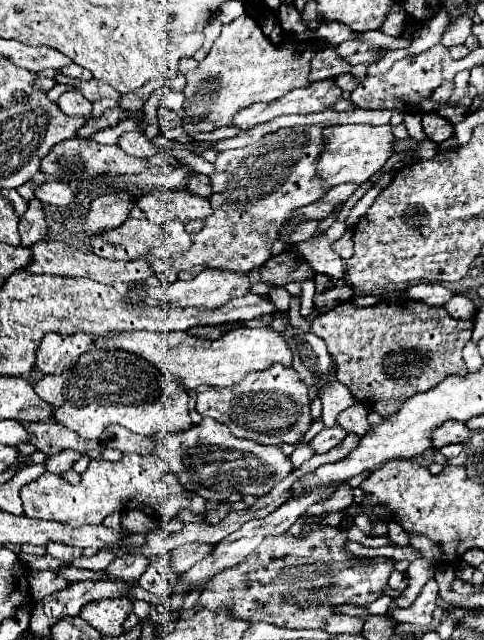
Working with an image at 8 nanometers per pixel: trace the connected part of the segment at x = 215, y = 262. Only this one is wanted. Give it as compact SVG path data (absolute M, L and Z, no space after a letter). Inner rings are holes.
M319 124L319 126L293 126L293 128L281 128L281 130L273 132L273 134L265 134L259 142L255 142L255 144L251 144L251 146L237 148L237 150L225 150L225 152L223 152L223 156L225 156L223 160L225 160L225 162L219 162L219 156L217 156L215 172L209 176L209 178L211 178L211 190L213 190L209 202L211 202L213 214L211 214L209 218L205 218L205 224L203 224L203 230L201 230L201 232L191 234L191 242L193 242L191 248L185 250L185 252L181 252L181 254L175 254L175 256L173 256L173 268L179 272L179 270L189 270L189 268L193 268L193 266L211 266L211 268L233 270L233 272L249 272L249 270L259 268L261 264L265 264L265 260L269 260L269 256L271 256L271 246L273 246L275 240L277 240L277 232L279 232L281 222L285 222L285 220L291 216L291 212L293 212L295 208L307 206L307 204L315 202L317 198L321 198L321 196L327 192L323 180L319 180L319 178L315 176L315 162L317 162L321 150L323 150L321 128L323 128L323 124Z

